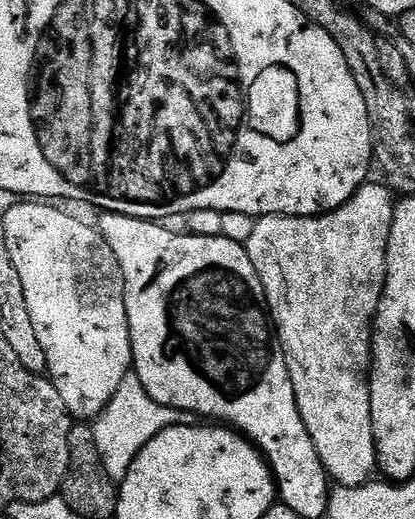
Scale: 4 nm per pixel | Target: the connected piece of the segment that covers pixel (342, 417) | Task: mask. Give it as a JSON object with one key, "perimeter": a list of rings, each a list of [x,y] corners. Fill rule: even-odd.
{"perimeter":[[[374,181],[364,183],[362,187],[355,190],[354,197],[348,203],[341,205],[335,211],[321,215],[264,215],[256,218],[252,236],[245,244],[249,253],[249,261],[253,261],[257,273],[261,277],[261,285],[267,294],[269,314],[277,332],[279,346],[284,350],[283,356],[287,362],[289,377],[293,381],[293,389],[297,397],[299,412],[305,421],[305,429],[321,457],[323,468],[327,470],[328,476],[341,487],[360,487],[362,483],[368,482],[374,476],[371,474],[376,474],[377,471],[375,438],[371,424],[371,381],[369,378],[371,374],[371,337],[375,314],[383,296],[383,287],[387,284],[387,246],[397,202],[391,188],[382,182],[379,183],[374,183]]]}

